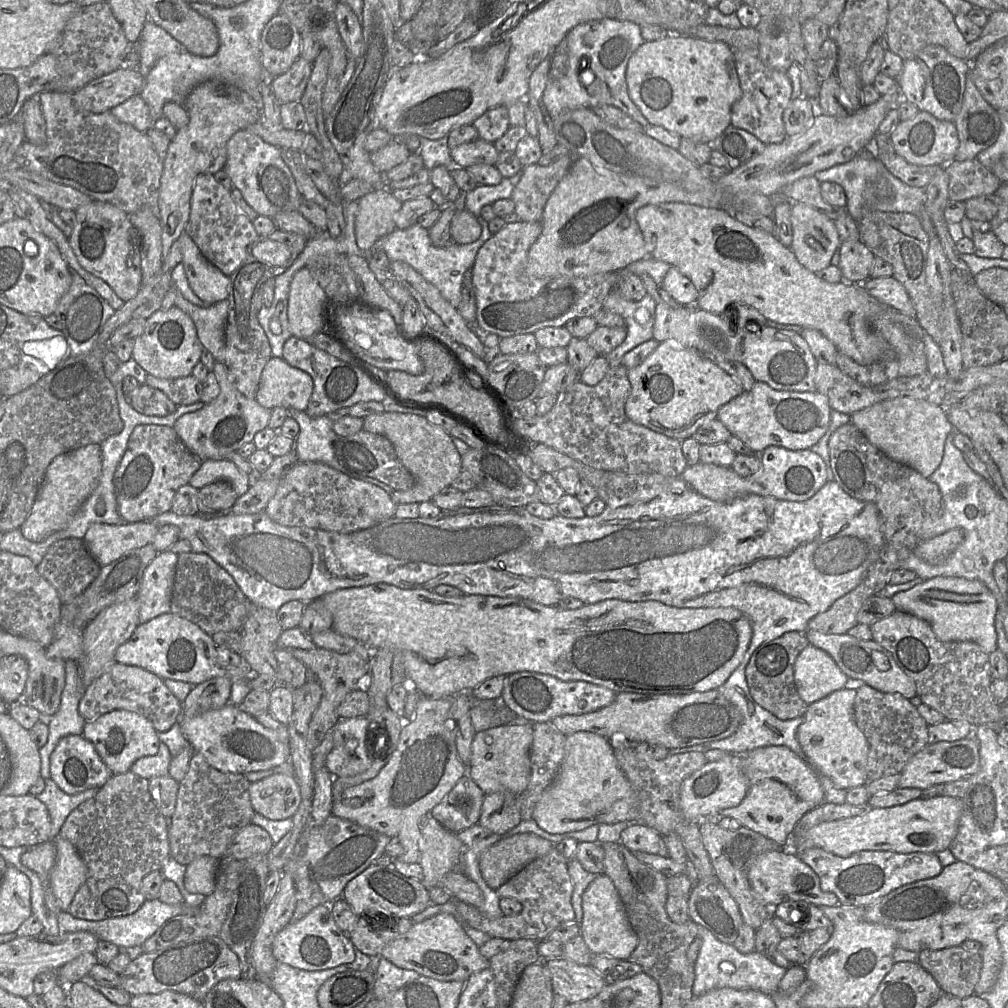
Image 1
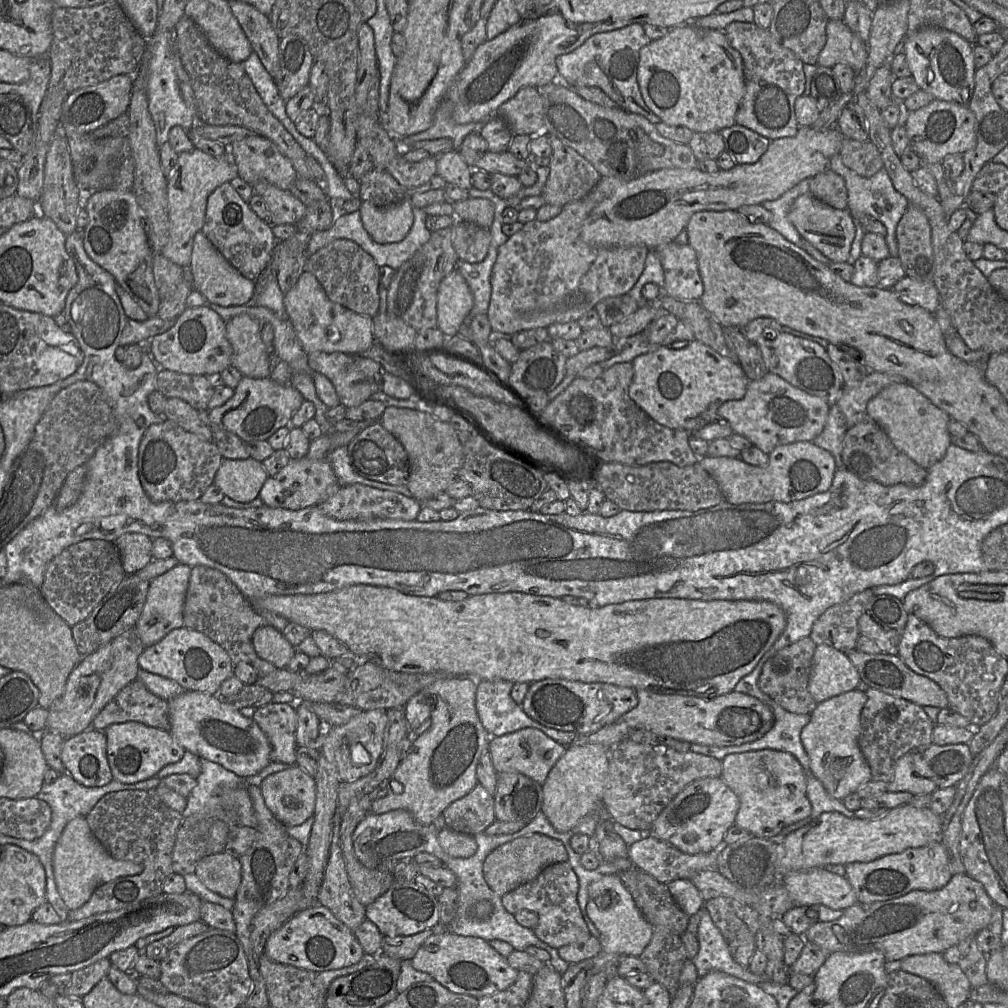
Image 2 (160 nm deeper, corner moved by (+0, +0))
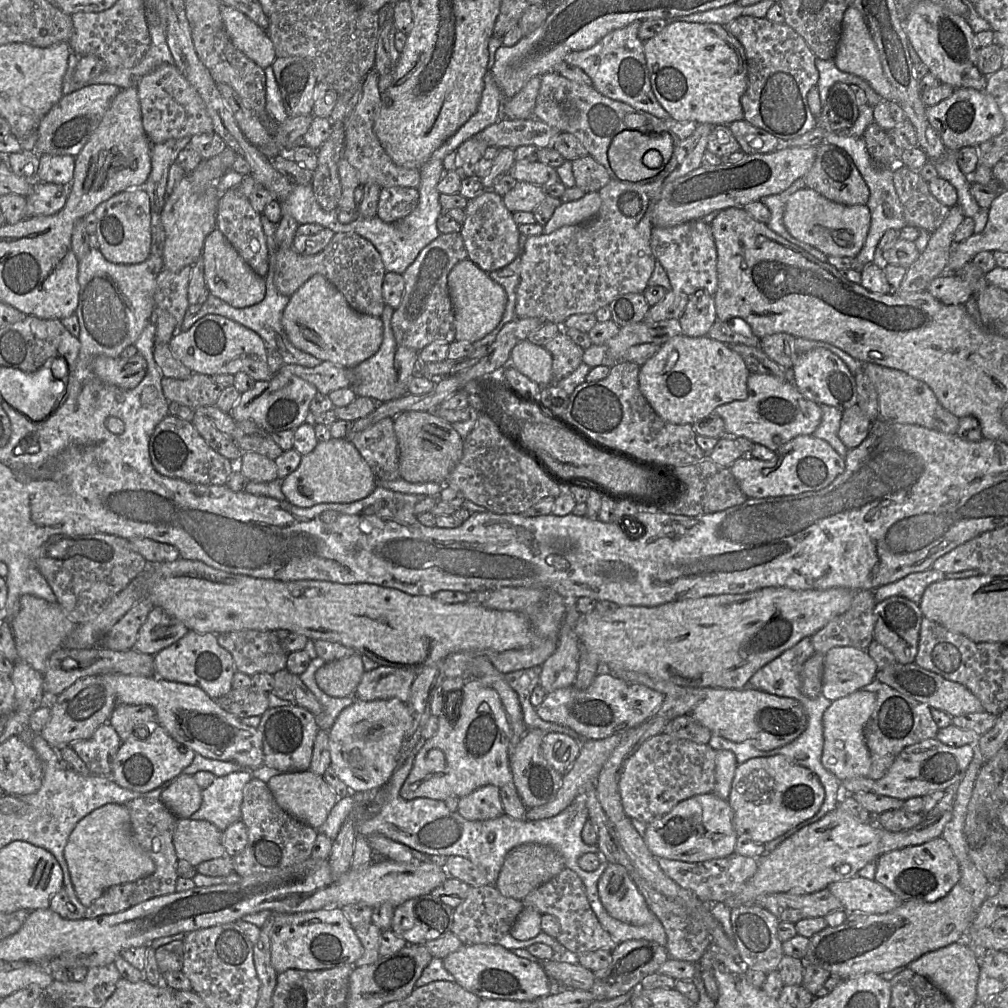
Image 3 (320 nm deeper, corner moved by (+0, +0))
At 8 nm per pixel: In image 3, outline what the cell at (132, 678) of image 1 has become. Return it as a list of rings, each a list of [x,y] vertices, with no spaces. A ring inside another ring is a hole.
[[[118,703],[113,709],[108,723],[116,730],[122,742],[131,736],[145,738],[154,725],[159,725],[155,710],[149,705],[129,705]]]

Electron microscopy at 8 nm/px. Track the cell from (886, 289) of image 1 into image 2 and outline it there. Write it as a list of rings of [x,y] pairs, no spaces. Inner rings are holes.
[[[905,276],[892,289],[903,302],[920,306],[932,313],[941,305],[941,297],[933,281],[922,282]]]

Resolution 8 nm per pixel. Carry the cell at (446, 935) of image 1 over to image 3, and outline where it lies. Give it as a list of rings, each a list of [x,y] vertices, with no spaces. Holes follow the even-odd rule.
[[[464,944],[442,961],[455,983],[481,999],[534,1001],[558,993],[555,989],[562,987],[551,982],[539,963],[518,957],[498,944]]]

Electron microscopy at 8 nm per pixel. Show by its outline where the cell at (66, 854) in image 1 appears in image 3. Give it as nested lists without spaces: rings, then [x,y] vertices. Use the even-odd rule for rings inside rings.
[[[105,804],[83,817],[68,838],[64,858],[76,896],[86,907],[109,887],[147,877],[155,871],[151,857],[132,837],[125,804]]]

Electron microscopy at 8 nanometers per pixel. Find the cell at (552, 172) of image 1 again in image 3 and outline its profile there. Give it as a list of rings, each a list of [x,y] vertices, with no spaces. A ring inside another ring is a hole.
[[[589,155],[572,161],[571,166],[575,187],[586,193],[598,192],[611,180],[605,167]]]

